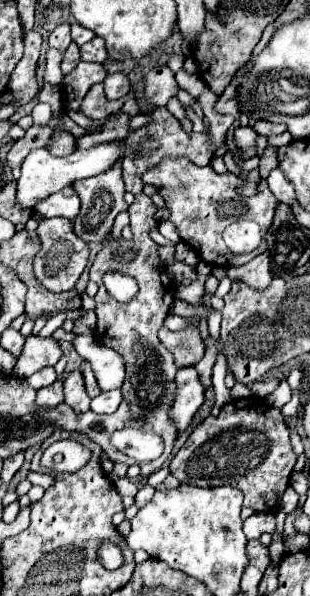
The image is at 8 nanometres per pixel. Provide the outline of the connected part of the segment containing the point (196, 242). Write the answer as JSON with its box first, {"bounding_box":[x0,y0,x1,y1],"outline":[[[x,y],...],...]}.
{"bounding_box":[142,158,278,266],"outline":[[[168,158],[162,160],[160,166],[154,166],[152,170],[144,172],[142,180],[146,184],[154,184],[160,188],[160,196],[166,200],[166,206],[170,210],[170,222],[176,224],[180,238],[198,254],[202,262],[208,262],[212,266],[240,266],[246,264],[250,258],[238,258],[230,254],[224,242],[220,242],[222,230],[236,222],[236,220],[254,220],[260,224],[262,234],[268,232],[272,218],[274,218],[274,208],[278,200],[274,194],[268,190],[266,180],[260,178],[258,190],[254,196],[242,196],[238,194],[238,188],[244,184],[244,180],[232,172],[218,174],[210,166],[196,166],[186,158]]]}

